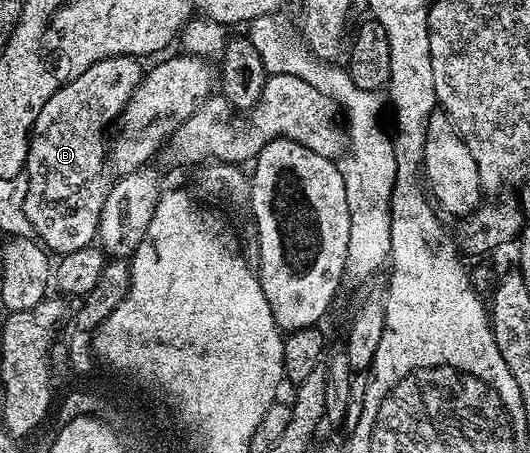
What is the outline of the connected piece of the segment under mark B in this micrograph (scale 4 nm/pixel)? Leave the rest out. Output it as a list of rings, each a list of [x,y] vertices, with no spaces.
[[[105,58],[92,64],[76,80],[64,84],[40,108],[34,127],[30,129],[30,147],[24,173],[28,180],[24,212],[31,221],[34,238],[51,255],[76,252],[76,248],[91,245],[97,239],[101,209],[108,189],[108,131],[117,123],[144,73],[143,63],[136,58]]]

